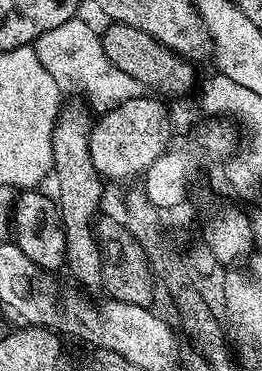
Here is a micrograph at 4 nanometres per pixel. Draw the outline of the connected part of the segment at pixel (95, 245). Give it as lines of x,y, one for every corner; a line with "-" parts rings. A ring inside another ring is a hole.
71,107
62,110
57,123
54,127
52,145
53,145
53,177
56,177
59,187
57,197
58,208
61,212
62,227
65,230
65,251
66,251
66,268
69,267
70,273
83,285
87,287
101,287
101,248
92,223
98,216
98,209
103,195
104,182
99,178
93,163
90,161
90,135
92,133
93,119
89,117
88,110
81,110
77,107

